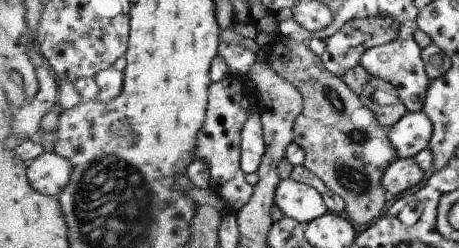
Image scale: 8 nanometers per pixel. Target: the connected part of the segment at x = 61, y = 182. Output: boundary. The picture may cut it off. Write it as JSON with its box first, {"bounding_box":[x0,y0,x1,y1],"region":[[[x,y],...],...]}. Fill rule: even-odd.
{"bounding_box":[29,150,73,197],"region":[[[56,150],[46,152],[29,166],[30,182],[44,194],[54,194],[60,197],[69,187],[73,179],[72,162],[59,156]]]}

